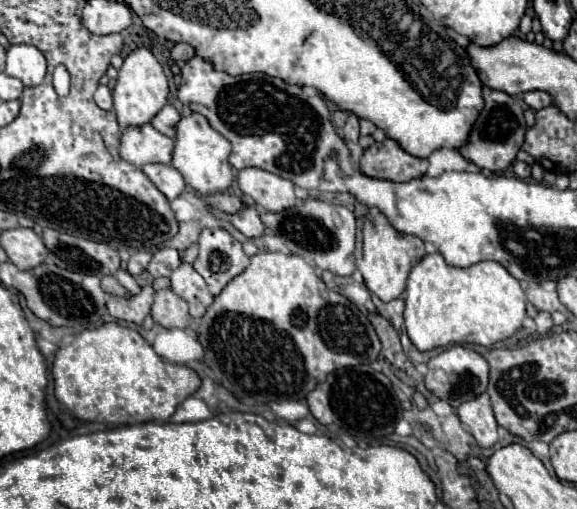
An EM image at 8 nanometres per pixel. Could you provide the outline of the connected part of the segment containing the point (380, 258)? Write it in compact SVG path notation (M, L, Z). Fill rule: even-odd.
M379 213L375 217L367 217L367 221L361 227L361 235L357 239L355 259L359 255L357 269L363 275L363 281L371 293L375 293L381 301L393 301L395 297L401 297L405 291L405 281L409 271L425 257L425 245L419 237L399 233L389 219Z

